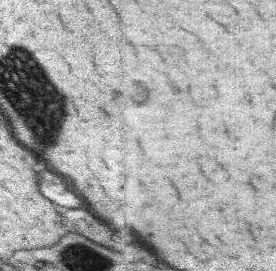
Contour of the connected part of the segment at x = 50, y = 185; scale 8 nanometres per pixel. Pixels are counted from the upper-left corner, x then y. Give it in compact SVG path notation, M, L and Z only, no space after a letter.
M41 172L39 178L39 190L45 198L49 198L60 209L84 208L83 198L74 193L70 184L63 176L53 174L53 172Z

